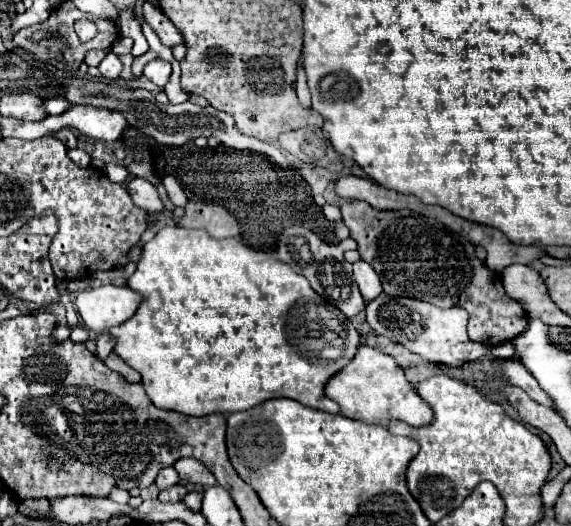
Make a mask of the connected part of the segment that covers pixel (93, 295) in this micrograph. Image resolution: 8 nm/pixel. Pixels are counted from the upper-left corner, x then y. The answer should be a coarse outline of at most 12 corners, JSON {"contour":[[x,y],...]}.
{"contour":[[107,284],[79,292],[85,328],[101,334],[129,320],[143,296]]}

